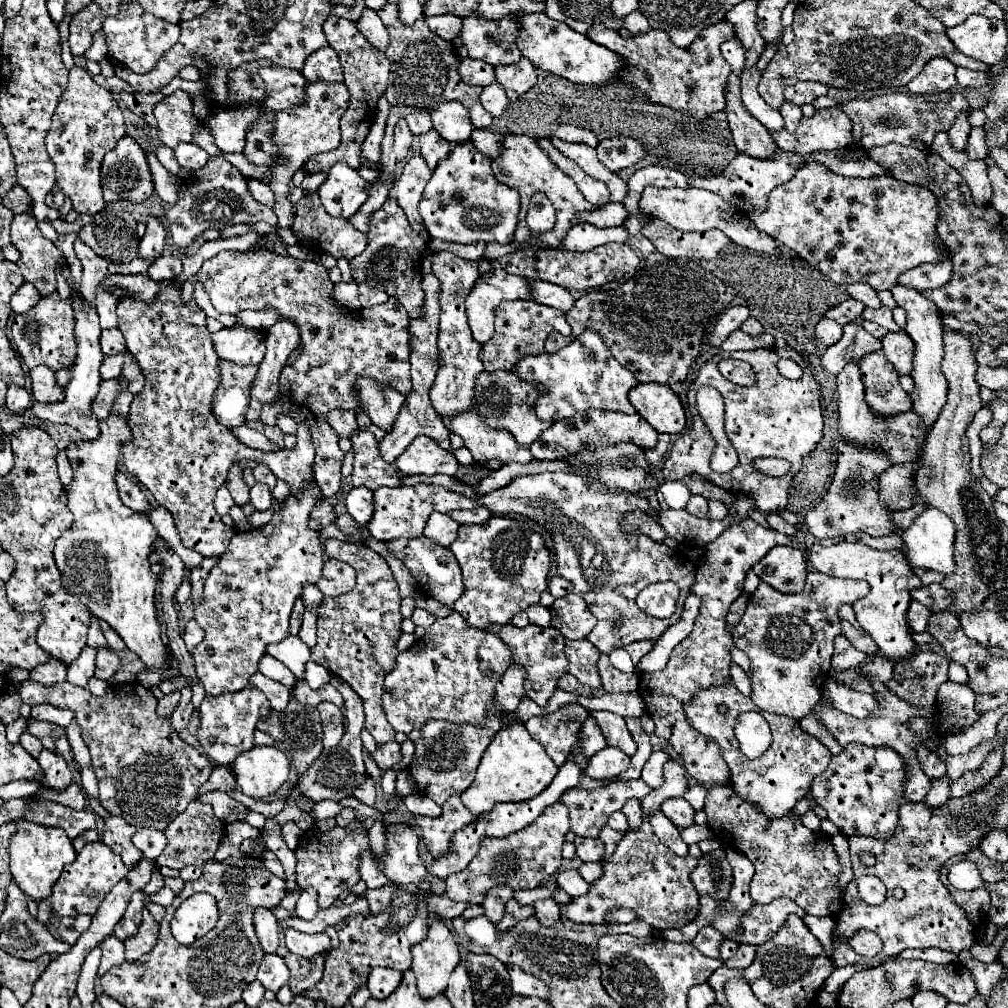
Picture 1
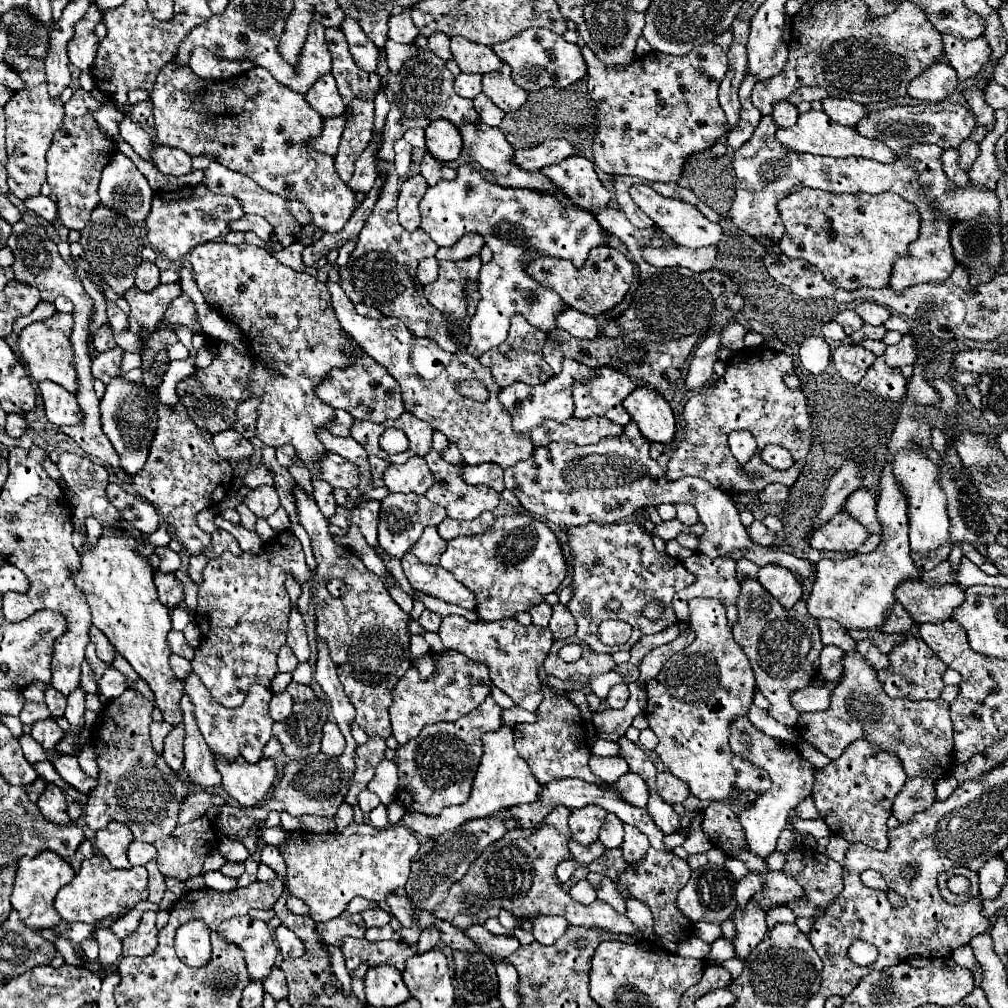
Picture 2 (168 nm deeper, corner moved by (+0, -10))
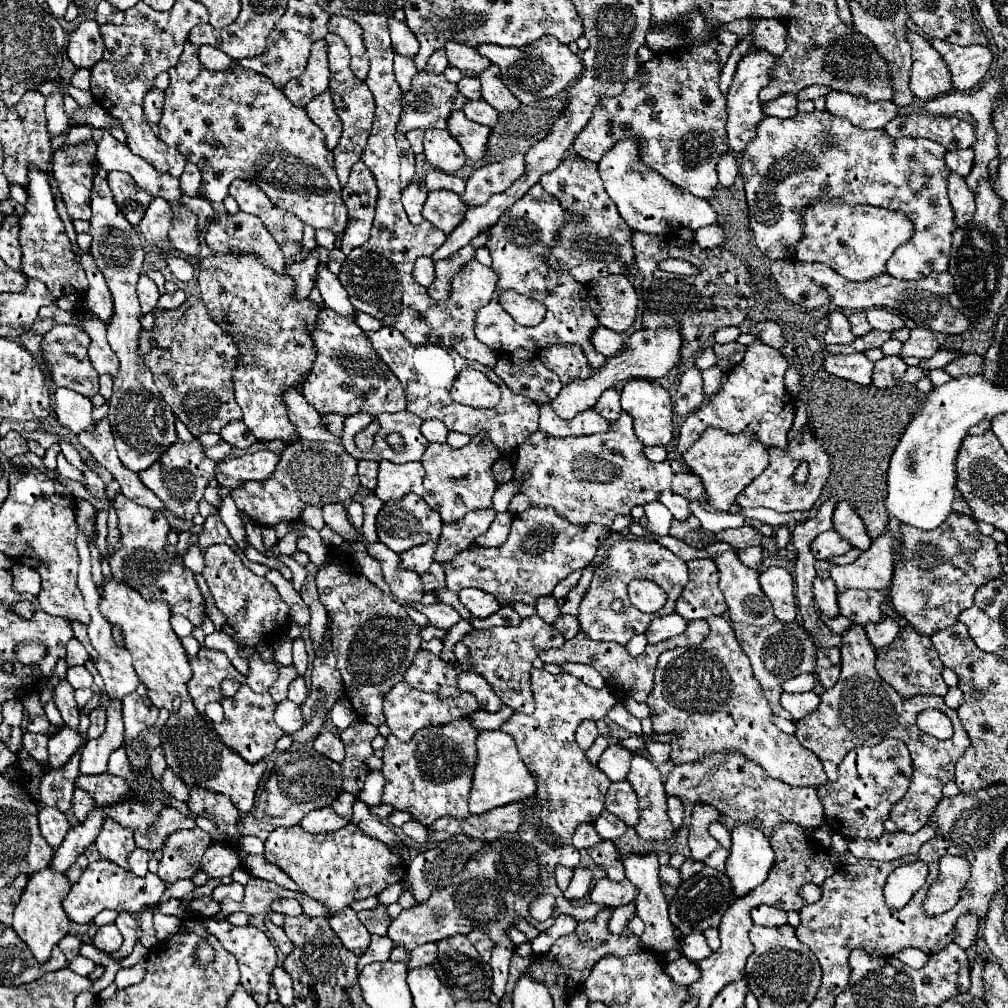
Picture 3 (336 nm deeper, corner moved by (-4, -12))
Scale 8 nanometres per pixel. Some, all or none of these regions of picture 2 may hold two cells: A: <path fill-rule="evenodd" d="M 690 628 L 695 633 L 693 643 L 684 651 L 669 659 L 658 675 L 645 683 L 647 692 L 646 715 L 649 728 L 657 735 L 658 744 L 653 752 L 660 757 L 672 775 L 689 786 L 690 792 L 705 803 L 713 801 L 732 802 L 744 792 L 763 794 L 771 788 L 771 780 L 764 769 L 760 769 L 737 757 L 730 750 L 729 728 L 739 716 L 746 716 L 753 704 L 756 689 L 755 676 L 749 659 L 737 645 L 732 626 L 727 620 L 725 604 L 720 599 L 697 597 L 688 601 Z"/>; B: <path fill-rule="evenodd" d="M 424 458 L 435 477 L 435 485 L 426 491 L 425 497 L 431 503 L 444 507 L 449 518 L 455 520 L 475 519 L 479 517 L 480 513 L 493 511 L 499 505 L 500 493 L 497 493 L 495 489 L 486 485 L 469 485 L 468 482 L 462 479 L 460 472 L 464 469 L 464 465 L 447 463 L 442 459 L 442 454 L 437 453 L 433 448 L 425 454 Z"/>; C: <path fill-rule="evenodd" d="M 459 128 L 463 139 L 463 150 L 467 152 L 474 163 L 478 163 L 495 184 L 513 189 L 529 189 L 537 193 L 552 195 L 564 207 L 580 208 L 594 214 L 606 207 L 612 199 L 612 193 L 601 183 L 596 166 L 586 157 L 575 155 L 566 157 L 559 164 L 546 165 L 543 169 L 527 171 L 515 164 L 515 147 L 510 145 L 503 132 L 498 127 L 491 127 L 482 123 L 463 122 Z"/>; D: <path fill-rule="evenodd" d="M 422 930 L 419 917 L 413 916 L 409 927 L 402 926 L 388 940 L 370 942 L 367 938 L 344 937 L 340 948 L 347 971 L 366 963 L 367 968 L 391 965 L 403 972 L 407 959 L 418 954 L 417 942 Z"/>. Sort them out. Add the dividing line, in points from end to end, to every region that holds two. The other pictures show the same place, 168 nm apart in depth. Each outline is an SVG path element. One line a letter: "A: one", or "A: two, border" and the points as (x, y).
A: one
B: one
C: two, border (540, 169), (559, 189), (578, 207)
D: one

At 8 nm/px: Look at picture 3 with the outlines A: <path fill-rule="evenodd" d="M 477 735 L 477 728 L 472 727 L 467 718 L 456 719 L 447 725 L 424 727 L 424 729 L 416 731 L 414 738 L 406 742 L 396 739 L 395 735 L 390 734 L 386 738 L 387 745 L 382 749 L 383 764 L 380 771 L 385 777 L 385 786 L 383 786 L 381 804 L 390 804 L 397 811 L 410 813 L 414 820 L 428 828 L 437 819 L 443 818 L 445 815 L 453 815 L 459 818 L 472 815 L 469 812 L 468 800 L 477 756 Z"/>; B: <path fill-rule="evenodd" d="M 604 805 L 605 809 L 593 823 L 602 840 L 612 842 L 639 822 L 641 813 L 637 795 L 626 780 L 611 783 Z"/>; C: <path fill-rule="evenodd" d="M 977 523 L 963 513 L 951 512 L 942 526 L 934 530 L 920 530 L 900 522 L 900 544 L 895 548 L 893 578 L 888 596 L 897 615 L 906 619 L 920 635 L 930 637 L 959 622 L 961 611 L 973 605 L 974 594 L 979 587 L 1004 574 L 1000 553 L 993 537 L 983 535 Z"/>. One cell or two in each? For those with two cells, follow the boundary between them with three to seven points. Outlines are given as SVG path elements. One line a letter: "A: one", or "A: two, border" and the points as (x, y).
A: one
B: two, border (605, 809), (617, 816), (628, 827)
C: one

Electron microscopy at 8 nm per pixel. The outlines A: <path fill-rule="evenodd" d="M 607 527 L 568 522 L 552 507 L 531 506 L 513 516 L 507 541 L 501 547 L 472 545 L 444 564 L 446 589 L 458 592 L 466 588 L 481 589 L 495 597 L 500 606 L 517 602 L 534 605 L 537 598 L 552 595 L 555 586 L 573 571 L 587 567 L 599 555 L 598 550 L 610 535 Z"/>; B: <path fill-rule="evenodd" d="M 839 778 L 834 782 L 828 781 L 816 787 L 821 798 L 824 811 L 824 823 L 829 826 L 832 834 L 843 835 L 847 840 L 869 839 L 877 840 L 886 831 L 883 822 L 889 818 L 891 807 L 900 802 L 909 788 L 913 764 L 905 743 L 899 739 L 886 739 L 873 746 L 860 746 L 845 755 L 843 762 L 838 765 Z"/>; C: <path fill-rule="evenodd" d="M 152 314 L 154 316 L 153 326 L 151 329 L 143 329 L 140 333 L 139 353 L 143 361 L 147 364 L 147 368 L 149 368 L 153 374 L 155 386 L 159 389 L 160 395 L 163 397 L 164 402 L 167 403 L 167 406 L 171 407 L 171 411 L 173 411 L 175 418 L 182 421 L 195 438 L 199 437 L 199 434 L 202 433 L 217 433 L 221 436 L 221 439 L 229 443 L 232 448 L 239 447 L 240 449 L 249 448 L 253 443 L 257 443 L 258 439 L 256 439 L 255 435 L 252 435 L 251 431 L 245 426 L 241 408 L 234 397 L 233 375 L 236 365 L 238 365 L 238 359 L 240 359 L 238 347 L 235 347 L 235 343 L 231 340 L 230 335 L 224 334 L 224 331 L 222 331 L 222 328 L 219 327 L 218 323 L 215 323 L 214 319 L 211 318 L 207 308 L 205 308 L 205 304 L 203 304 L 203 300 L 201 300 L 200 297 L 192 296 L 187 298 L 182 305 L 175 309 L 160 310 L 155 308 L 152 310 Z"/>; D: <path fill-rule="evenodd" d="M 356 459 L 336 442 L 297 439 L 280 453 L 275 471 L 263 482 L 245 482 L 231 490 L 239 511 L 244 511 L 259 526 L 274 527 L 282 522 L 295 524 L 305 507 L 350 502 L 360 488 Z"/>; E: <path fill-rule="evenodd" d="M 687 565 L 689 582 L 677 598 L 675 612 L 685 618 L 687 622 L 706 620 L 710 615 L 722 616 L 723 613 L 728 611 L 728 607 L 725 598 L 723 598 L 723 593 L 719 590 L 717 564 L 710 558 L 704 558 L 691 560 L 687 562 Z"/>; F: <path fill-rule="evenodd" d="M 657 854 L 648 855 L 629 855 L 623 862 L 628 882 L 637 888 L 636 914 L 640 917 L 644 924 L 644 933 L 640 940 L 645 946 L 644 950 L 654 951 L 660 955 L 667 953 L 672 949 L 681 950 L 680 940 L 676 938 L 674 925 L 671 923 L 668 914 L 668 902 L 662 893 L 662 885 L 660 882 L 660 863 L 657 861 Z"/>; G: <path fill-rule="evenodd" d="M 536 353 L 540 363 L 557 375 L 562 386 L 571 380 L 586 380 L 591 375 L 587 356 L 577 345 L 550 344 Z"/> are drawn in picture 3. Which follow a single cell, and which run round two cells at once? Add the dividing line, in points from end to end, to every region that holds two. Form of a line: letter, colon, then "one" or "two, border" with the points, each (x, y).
A: one
B: one
C: two, border (243, 420), (231, 420), (219, 433)
D: one
E: one
F: one
G: one

